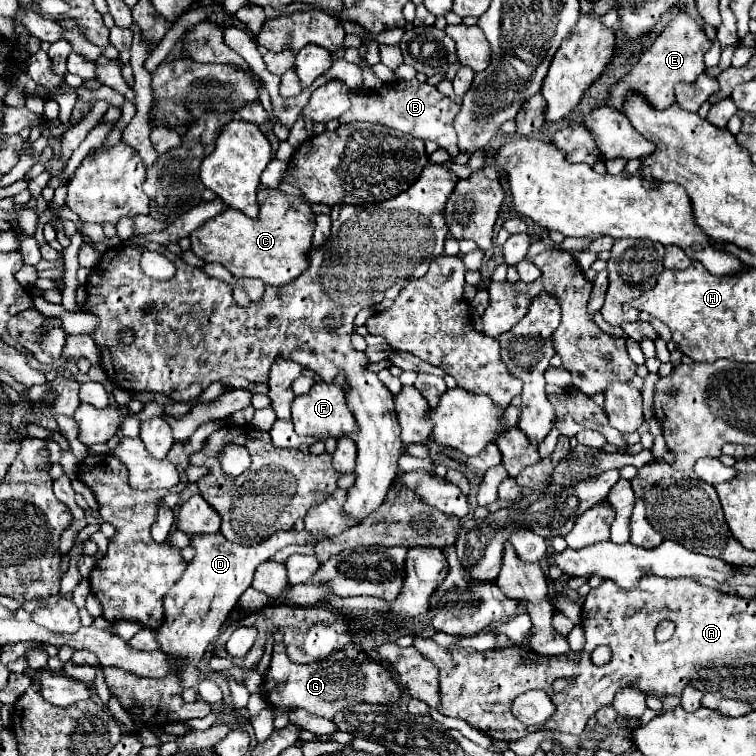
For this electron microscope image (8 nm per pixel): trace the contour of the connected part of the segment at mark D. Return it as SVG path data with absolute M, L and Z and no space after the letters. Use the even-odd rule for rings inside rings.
M277 531L265 543L259 543L255 547L229 543L221 533L189 539L197 555L191 563L187 563L183 577L169 589L165 597L165 623L157 633L157 641L161 645L161 651L175 657L177 663L199 667L205 649L209 645L215 645L215 637L221 633L221 625L235 609L237 599L245 589L251 587L253 571L257 569L257 565L271 559L287 545L307 545L311 537L307 537L307 531Z

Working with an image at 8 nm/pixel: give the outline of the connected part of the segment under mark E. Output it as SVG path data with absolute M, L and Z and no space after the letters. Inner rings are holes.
M677 13L665 25L663 33L655 39L655 43L643 53L643 57L631 69L631 73L627 73L617 85L613 85L611 99L607 101L607 105L613 109L619 109L619 105L623 103L623 97L629 91L637 91L645 95L647 101L655 105L655 109L671 107L675 103L675 85L695 81L705 71L703 55L707 53L709 47L711 47L711 41L707 39L705 31L697 25L697 21L689 13Z

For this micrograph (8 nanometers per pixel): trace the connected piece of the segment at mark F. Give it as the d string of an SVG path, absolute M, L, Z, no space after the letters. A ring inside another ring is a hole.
M337 375L333 379L333 383L315 383L311 387L309 393L295 397L293 405L291 405L291 413L293 413L293 425L295 425L295 433L297 435L313 435L313 437L345 437L353 431L357 431L355 419L347 407L347 393L349 393L349 385L343 379L343 375Z

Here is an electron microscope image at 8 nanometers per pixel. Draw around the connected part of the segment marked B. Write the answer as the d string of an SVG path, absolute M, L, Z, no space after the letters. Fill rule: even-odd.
M397 79L397 81L385 83L379 91L371 91L371 89L349 91L349 97L351 97L351 109L337 119L339 125L353 123L353 121L381 123L381 125L387 125L401 133L419 137L423 141L427 141L427 139L435 141L439 147L445 147L449 151L449 155L459 153L453 119L461 107L451 97L437 91L435 85L419 83L417 79L411 79L411 81Z

